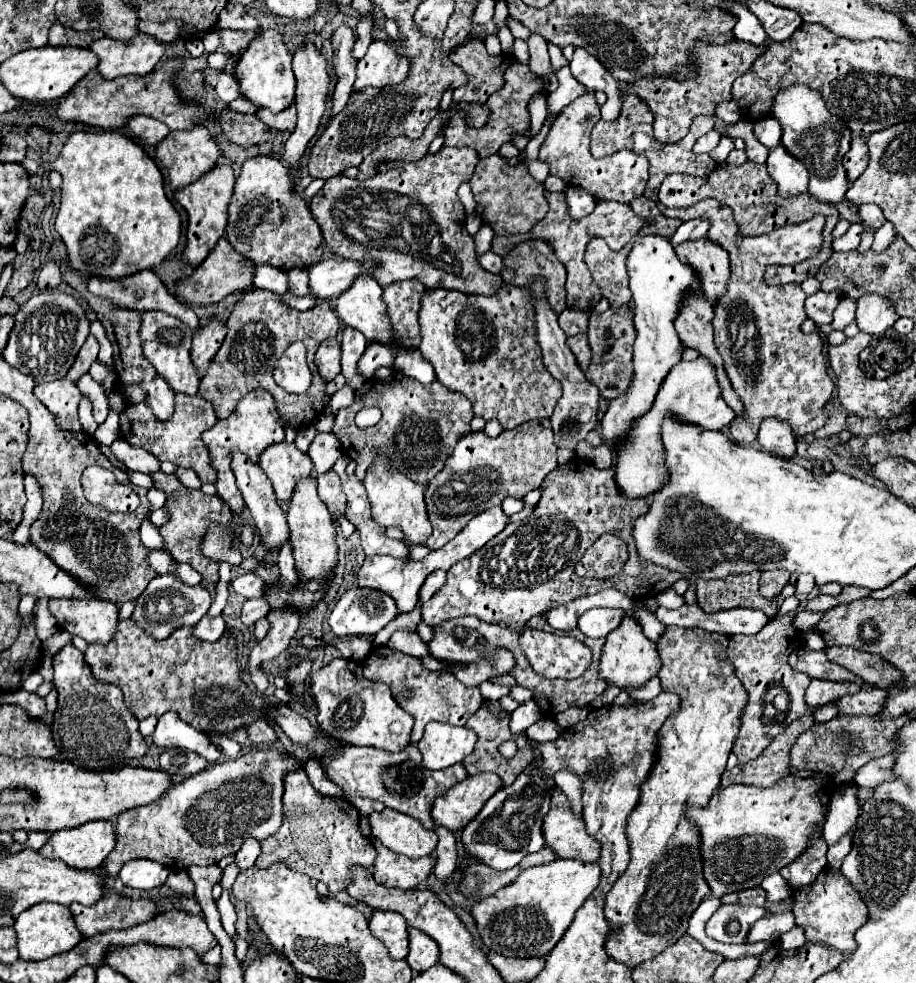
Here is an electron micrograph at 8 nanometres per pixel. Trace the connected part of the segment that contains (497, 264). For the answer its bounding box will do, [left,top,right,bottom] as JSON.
[480,252,504,274]

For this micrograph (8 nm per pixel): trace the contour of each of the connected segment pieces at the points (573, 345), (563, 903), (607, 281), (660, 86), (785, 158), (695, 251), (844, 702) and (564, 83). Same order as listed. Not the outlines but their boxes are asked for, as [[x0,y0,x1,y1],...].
[[568,334,590,372],[472,860,600,956],[586,238,630,308],[626,40,768,144],[766,146,808,196],[676,238,730,304],[834,688,888,716],[548,66,584,114]]

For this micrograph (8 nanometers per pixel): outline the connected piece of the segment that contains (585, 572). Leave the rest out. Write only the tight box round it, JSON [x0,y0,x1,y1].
[576,534,628,580]

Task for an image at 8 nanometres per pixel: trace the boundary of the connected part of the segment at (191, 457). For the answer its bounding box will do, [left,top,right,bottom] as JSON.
[120,394,216,484]

